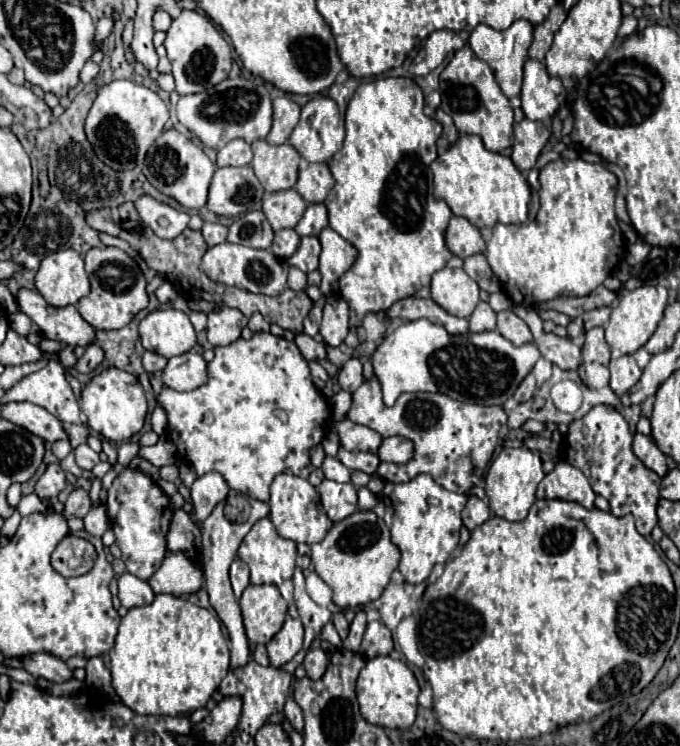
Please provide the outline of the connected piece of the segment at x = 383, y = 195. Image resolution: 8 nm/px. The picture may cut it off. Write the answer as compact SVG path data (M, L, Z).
M388 77L362 83L346 111L344 147L328 161L336 179L334 189L324 201L328 221L330 227L358 251L354 265L340 277L340 295L350 307L350 327L360 327L368 313L384 311L396 301L412 297L418 287L430 287L432 275L446 267L452 257L446 245L446 229L452 211L444 201L434 197L430 171L430 163L436 159L436 139L442 133L442 125L426 117L422 109L422 91L408 77Z

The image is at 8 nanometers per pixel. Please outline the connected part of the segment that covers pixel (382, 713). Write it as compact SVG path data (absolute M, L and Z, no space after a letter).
M376 657L368 661L356 681L356 695L362 717L372 725L388 729L408 729L414 723L418 709L418 693L420 687L414 673L406 667L406 663L392 657Z

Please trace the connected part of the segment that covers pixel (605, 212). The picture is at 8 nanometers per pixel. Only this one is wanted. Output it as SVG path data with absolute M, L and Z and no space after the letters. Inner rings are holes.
M556 159L539 171L540 209L536 221L526 225L494 225L492 239L488 241L486 259L498 277L504 293L516 305L532 307L534 303L552 301L556 297L574 297L588 295L594 291L606 277L614 273L616 265L625 254L624 235L620 231L614 199L618 191L618 179L612 171L598 163L588 163L584 159Z

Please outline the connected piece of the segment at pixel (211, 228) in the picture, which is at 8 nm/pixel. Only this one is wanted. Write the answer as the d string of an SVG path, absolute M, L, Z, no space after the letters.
M204 223L204 227L202 227L202 235L204 235L206 243L208 243L210 247L214 247L214 245L226 241L228 227L224 227L224 225L220 225L220 223Z

